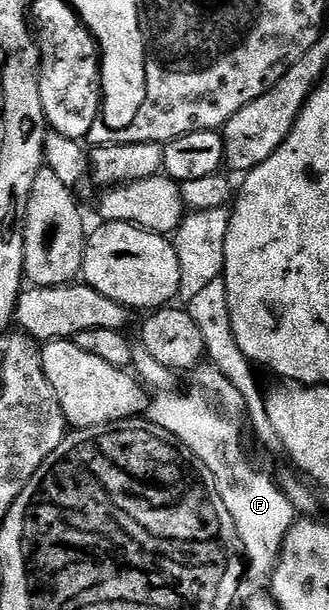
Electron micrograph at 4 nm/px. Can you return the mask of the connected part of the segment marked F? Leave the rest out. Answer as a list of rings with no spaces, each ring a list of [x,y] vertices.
[[[207,368],[207,370],[199,369],[198,382],[202,386],[194,386],[191,388],[187,394],[178,394],[179,392],[158,392],[153,395],[154,399],[150,402],[150,414],[148,413],[149,421],[155,422],[160,428],[164,428],[164,432],[172,432],[172,436],[176,436],[176,440],[180,440],[184,445],[190,449],[191,454],[194,455],[195,459],[204,467],[208,472],[212,472],[212,476],[216,480],[218,491],[220,492],[221,499],[224,500],[224,506],[228,508],[228,516],[232,516],[232,524],[236,524],[236,532],[238,533],[238,541],[241,545],[242,552],[245,558],[245,561],[248,565],[245,567],[244,574],[247,579],[250,578],[254,582],[265,583],[267,579],[273,575],[273,572],[276,567],[278,567],[279,561],[282,556],[282,539],[286,537],[286,534],[289,532],[296,521],[296,511],[294,505],[288,500],[288,496],[285,492],[282,491],[281,485],[276,481],[276,478],[273,478],[266,470],[261,470],[260,467],[254,463],[254,458],[252,455],[246,451],[246,438],[242,435],[242,426],[244,428],[243,419],[240,417],[238,419],[238,414],[236,411],[230,407],[230,398],[232,399],[232,391],[229,383],[223,380],[213,369]]]

